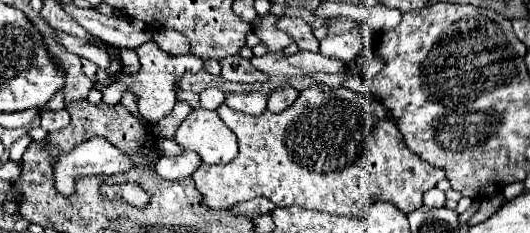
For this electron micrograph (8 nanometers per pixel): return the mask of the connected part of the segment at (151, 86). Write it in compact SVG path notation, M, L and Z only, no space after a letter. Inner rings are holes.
M151 39L147 43L143 43L139 49L137 49L137 55L139 57L147 57L147 65L141 67L141 71L133 77L129 75L121 75L117 83L111 83L103 89L103 103L107 105L117 105L121 101L121 95L123 91L133 91L141 97L139 101L139 111L147 113L147 121L151 123L157 123L159 119L163 119L165 115L171 113L173 105L175 105L175 82L179 79L183 73L197 73L203 69L203 61L201 59L195 59L195 55L187 55L187 57L171 57L163 51L159 51L157 43Z

